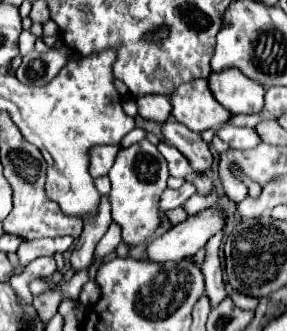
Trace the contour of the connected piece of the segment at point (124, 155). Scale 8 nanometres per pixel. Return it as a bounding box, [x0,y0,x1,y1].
[108,139,168,245]

